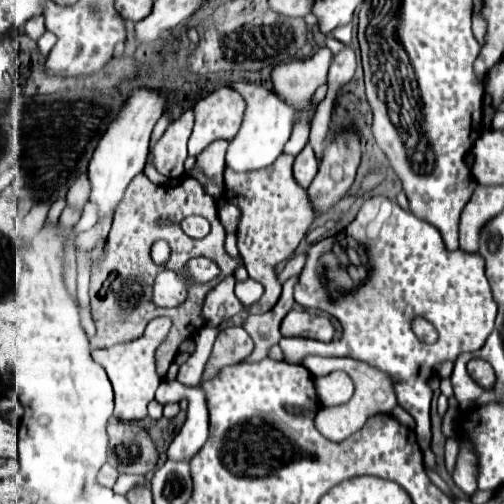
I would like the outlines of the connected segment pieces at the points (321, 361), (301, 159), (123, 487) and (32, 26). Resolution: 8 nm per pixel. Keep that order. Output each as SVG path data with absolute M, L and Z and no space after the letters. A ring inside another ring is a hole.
M307 355L301 361L303 367L307 367L315 377L319 375L327 375L331 371L339 371L343 369L343 359L339 357L319 357L319 355Z
M311 143L305 145L305 149L295 157L295 165L293 165L293 175L297 179L297 183L301 187L309 187L313 177L317 175L317 157L315 157L315 151L311 147Z
M119 475L117 485L115 485L115 491L121 493L121 495L125 495L131 489L135 489L137 485L147 485L147 479L143 475Z
M35 17L35 19L29 19L27 23L25 23L25 27L23 27L23 31L25 31L25 35L29 37L29 39L33 39L33 41L37 41L43 33L45 33L45 25L43 25L43 17Z

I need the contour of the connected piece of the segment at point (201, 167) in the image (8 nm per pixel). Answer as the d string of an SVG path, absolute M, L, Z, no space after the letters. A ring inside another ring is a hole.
M227 141L211 143L211 147L203 149L203 153L197 155L195 169L189 173L215 199L221 197L223 187L225 187L223 171L225 171L225 151L227 151L227 145L229 145Z

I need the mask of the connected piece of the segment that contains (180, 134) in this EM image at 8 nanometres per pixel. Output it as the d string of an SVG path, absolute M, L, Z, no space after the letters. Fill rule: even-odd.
M185 111L177 121L173 121L167 131L163 133L163 137L157 141L153 155L155 155L155 167L161 175L165 175L167 179L181 179L185 175L185 159L187 159L187 141L193 129L193 111Z

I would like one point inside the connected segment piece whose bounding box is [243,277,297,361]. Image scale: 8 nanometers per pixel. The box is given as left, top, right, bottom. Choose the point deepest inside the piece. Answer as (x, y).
(264, 329)

